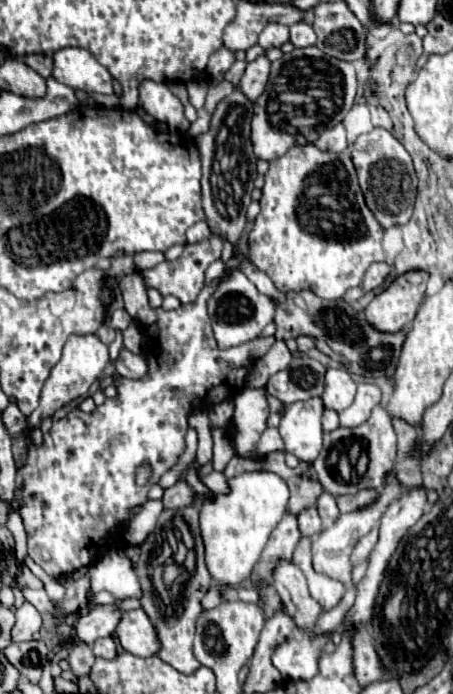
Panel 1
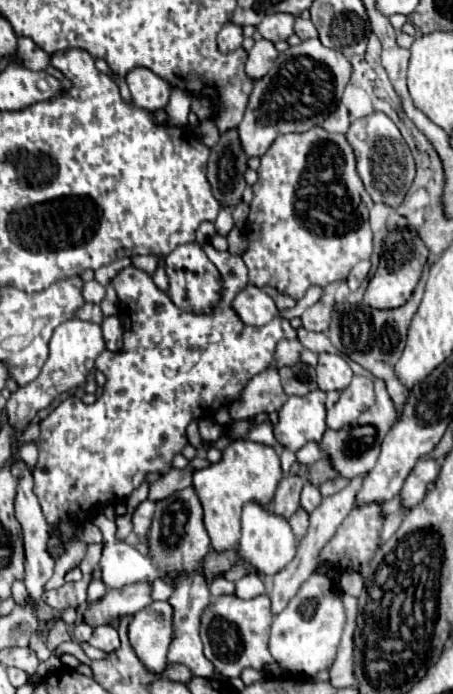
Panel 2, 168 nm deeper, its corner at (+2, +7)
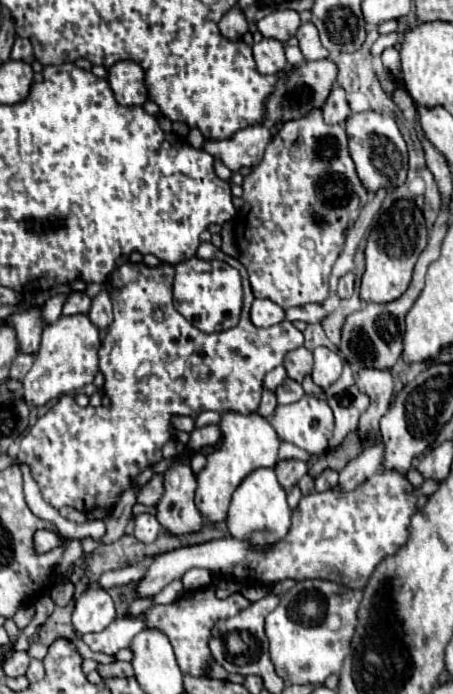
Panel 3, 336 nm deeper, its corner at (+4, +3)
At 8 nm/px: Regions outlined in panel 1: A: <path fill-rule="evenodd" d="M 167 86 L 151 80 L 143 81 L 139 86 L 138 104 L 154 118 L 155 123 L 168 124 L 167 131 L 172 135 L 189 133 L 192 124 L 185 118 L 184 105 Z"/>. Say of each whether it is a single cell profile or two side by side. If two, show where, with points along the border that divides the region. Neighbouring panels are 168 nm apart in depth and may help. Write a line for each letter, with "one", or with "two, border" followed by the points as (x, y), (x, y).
A: one

